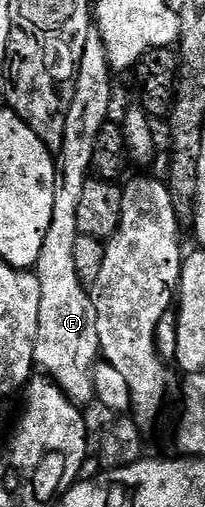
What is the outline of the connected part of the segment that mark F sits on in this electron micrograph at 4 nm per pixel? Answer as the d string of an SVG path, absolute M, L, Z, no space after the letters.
M99 35L89 36L82 55L82 63L78 67L74 103L70 103L70 115L66 115L64 142L58 150L58 184L54 195L54 219L50 219L50 231L46 231L46 243L42 243L42 255L34 266L42 291L42 303L38 313L35 364L39 368L41 365L44 368L41 370L57 385L63 387L68 396L77 403L85 403L84 401L92 401L95 398L93 373L102 357L98 339L98 310L92 301L91 292L80 279L80 272L76 266L75 244L82 235L78 227L78 207L82 203L82 191L93 172L94 147L98 143L98 135L102 127L110 121L108 112L112 109L112 76L114 76L114 70L108 61L104 41Z

